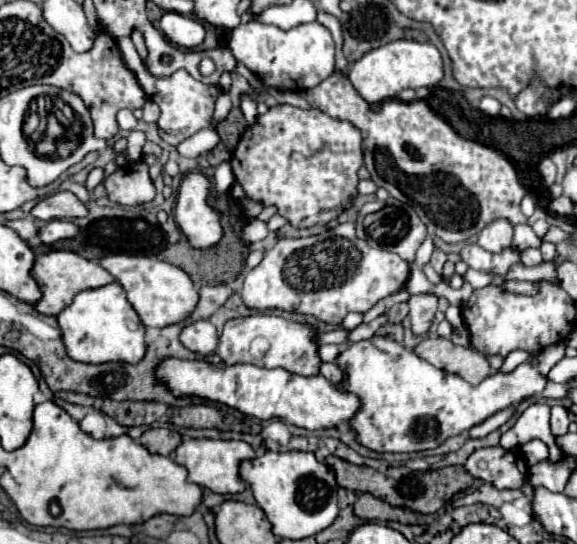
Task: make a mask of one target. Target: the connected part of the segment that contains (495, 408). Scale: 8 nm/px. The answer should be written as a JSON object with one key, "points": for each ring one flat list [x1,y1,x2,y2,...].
{"points":[[378,335,350,343,334,363,344,373,344,381,338,389,354,393,360,399,360,409,350,419,350,429,362,447,378,453,434,449,446,439,480,425,494,413,542,393,548,379,538,373,538,361,532,359,526,365,518,365,512,373,498,371,474,387,462,377,422,361,414,351,404,349,404,345,394,339]]}

